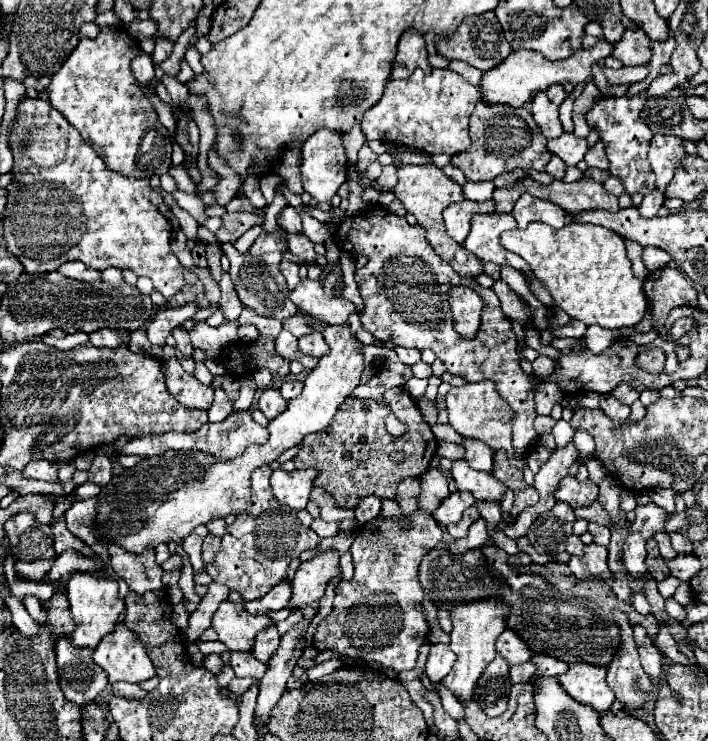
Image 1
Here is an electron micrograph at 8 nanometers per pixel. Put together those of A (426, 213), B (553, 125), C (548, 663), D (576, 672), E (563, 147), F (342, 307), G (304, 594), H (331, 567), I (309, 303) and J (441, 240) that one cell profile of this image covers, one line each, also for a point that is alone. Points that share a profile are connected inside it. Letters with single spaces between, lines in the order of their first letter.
A J
B
C
D
E
F I
G H

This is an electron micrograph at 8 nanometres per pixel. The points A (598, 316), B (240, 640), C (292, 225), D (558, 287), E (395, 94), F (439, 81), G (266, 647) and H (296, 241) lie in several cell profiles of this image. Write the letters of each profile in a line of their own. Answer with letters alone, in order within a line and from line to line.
A D
B
C
E F
G
H

